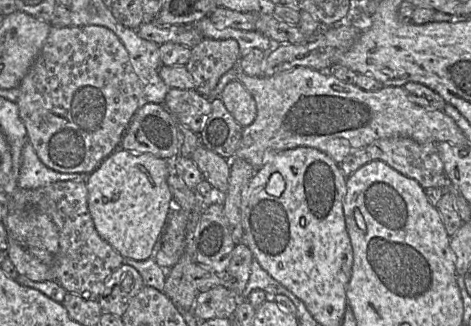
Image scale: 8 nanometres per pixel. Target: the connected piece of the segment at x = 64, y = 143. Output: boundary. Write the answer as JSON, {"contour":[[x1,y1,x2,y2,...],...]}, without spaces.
{"contour":[[98,25,51,26,42,50,19,85,16,100,28,141,48,168,61,173,92,173,120,143,132,117,143,103,143,89,129,54,119,38]]}

